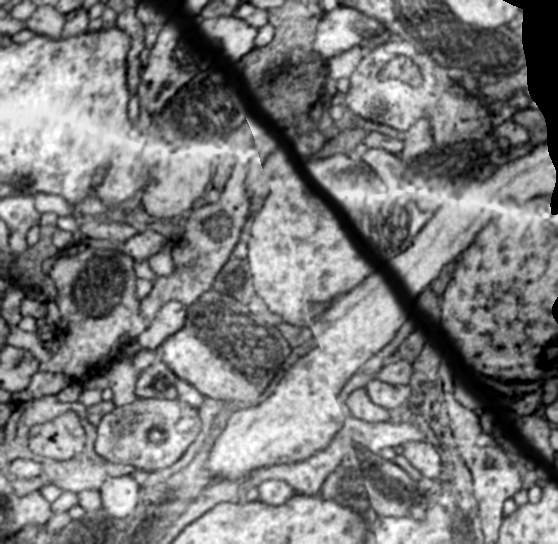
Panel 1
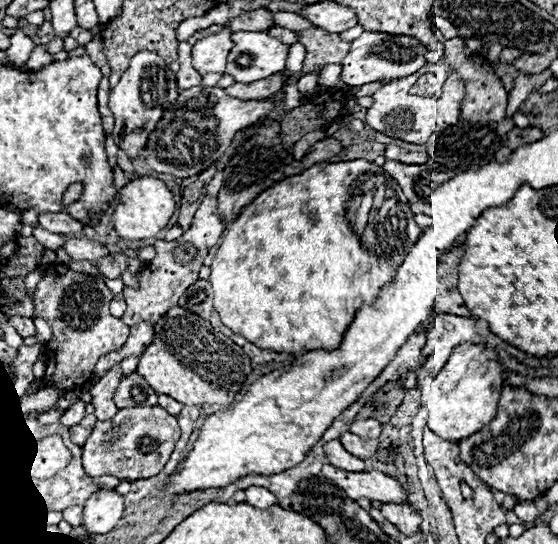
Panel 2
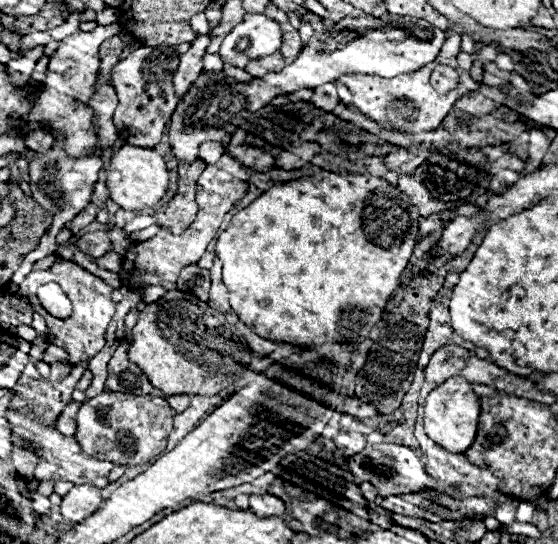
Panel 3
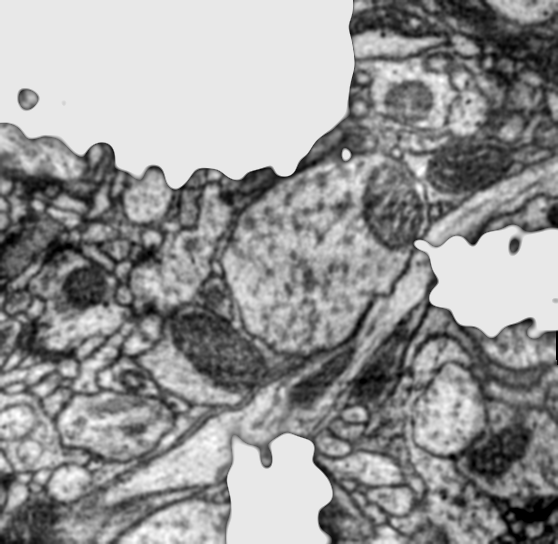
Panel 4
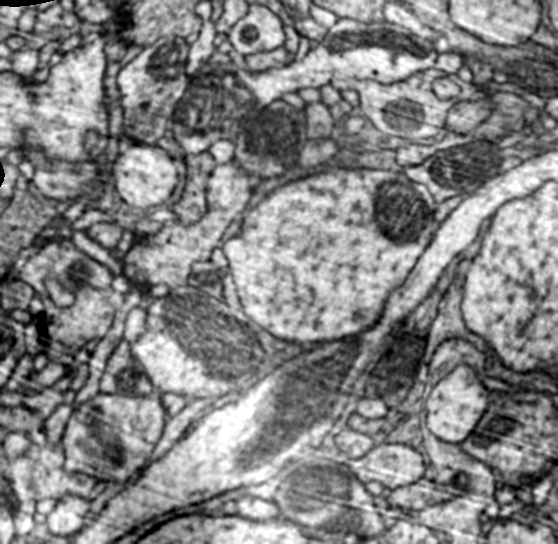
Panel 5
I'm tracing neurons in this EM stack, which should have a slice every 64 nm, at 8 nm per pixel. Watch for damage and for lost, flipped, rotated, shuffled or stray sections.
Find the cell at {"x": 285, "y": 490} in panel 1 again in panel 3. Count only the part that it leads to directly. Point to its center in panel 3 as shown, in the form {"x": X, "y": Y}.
{"x": 262, "y": 506}

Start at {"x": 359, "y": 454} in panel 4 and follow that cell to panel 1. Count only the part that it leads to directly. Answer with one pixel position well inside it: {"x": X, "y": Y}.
{"x": 377, "y": 436}

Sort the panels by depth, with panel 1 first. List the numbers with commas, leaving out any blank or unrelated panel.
1, 2, 4, 5, 3

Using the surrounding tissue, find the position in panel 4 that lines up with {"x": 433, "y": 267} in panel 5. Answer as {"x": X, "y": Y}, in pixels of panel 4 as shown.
{"x": 421, "y": 274}

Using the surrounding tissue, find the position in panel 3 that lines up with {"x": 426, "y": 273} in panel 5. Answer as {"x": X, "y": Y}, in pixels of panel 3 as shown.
{"x": 414, "y": 281}

